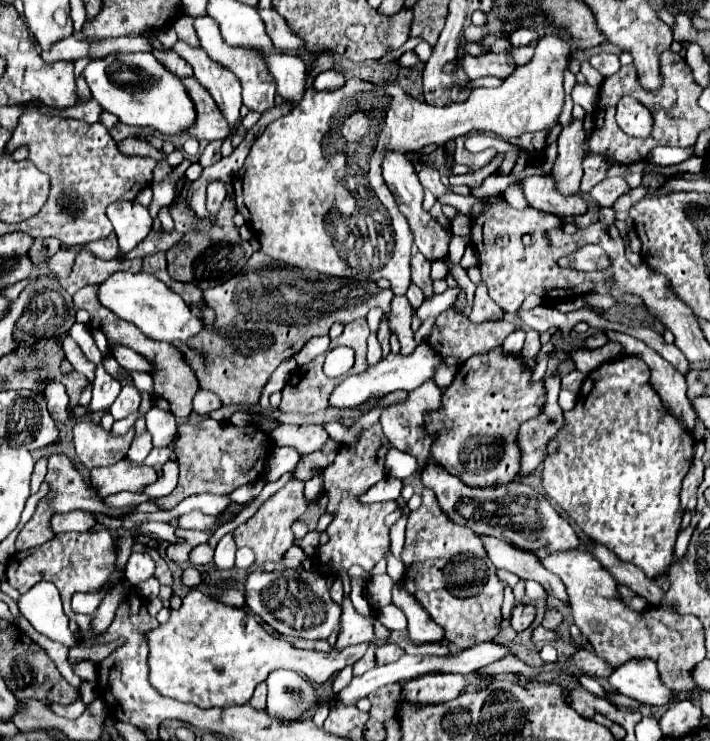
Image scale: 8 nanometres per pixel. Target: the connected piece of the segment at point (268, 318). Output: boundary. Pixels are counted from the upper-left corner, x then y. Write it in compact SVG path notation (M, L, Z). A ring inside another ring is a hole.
M258 252L258 262L256 262L256 256L250 260L252 262L252 270L244 270L242 274L236 274L232 280L226 280L224 284L218 284L216 288L208 288L208 290L204 290L202 292L202 304L204 306L208 306L208 308L212 308L214 312L216 312L216 322L214 322L214 328L212 328L212 332L210 330L202 330L202 332L198 332L194 338L190 338L190 340L186 340L186 342L182 342L182 344L176 344L176 342L172 342L172 346L176 346L178 350L180 350L180 354L184 356L184 360L186 360L186 364L194 370L194 374L198 376L198 382L200 382L200 388L204 388L204 390L212 390L220 400L222 400L222 404L258 404L258 396L260 396L260 392L262 392L262 388L264 388L264 384L268 382L268 378L272 376L272 372L284 362L284 360L288 360L288 358L292 358L296 352L300 352L300 348L310 340L310 338L314 338L314 336L324 336L324 334L328 334L328 330L330 330L330 326L334 324L334 322L342 322L342 324L348 324L348 322L354 322L354 320L358 320L358 318L366 318L366 314L368 314L368 310L370 308L382 308L382 312L384 312L384 316L382 316L382 326L386 326L388 324L388 316L390 316L390 302L392 302L392 298L394 298L394 294L392 294L392 290L388 288L388 290L382 290L382 288L378 288L376 286L376 282L372 282L372 280L356 280L356 278L334 278L334 276L326 276L326 274L318 274L318 272L312 272L312 270L300 270L300 268L292 268L292 266L282 266L282 264L278 264L278 262L274 262L272 258L268 258L268 256L264 256L262 252Z

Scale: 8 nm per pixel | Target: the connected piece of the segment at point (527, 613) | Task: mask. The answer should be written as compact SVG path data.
M518 604L512 610L510 616L510 624L516 632L524 632L532 622L534 622L534 616L536 616L536 608L530 604Z

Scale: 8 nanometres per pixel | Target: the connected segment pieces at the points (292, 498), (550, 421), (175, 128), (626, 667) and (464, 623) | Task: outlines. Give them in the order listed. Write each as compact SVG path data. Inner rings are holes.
M290 478L282 490L278 490L268 502L262 504L262 508L258 510L258 514L252 520L248 520L246 524L236 528L236 532L234 532L236 544L250 546L256 552L256 566L264 566L264 562L274 562L276 566L280 566L284 552L292 546L292 540L294 540L290 526L296 518L300 518L306 512L308 504L310 502L304 496L304 482Z
M544 384L546 386L546 406L538 418L532 418L522 424L518 444L522 448L522 476L536 470L538 464L546 458L548 442L558 434L564 426L564 412L558 406L558 392L560 386Z
M128 52L118 56L106 56L102 60L92 60L86 66L84 76L90 86L92 98L98 100L104 110L116 114L118 120L128 126L142 126L166 136L176 136L176 134L184 134L196 122L196 108L192 98L188 96L186 86L178 76L166 70L150 52ZM116 64L128 64L132 68L138 68L140 80L128 86L114 82L108 68Z
M630 660L618 666L616 672L608 676L608 682L616 692L648 706L664 706L668 702L692 698L692 692L670 690L662 682L656 662L652 660Z
M428 488L422 492L422 506L408 516L402 562L406 570L400 586L422 604L438 626L444 628L446 642L452 642L458 648L470 648L494 640L500 630L504 592L496 566L488 558L480 536L468 526L454 524L444 516L434 492Z

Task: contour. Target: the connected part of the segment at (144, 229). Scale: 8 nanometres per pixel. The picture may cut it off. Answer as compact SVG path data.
M116 202L108 206L108 218L120 242L120 252L132 250L152 230L152 216L140 202Z

